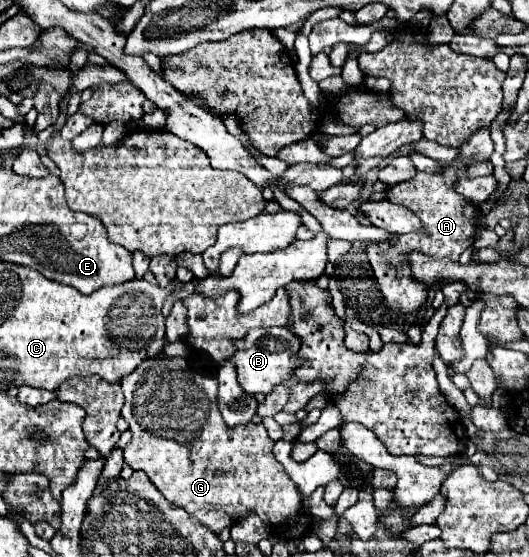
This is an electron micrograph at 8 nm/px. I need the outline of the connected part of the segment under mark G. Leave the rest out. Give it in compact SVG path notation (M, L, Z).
M158 354L154 356L152 360L148 362L142 362L140 368L136 368L132 374L128 374L128 378L122 378L120 380L122 384L122 392L124 392L124 408L122 408L122 416L128 420L130 424L130 430L132 430L132 440L130 444L124 448L124 460L126 464L132 468L132 470L142 470L146 472L146 476L152 480L152 484L162 492L162 496L172 502L174 506L180 506L184 508L192 518L196 518L202 526L206 526L208 530L212 530L214 534L220 534L224 528L230 528L234 522L242 520L242 518L248 518L248 516L258 516L266 526L280 526L282 522L294 518L296 514L304 514L304 502L302 502L302 494L298 492L298 488L290 482L290 478L286 476L284 472L284 466L274 458L272 454L272 446L274 446L274 440L268 436L268 432L264 430L262 424L252 424L248 422L246 426L236 426L236 428L230 428L230 426L224 426L224 420L220 418L220 412L218 412L218 406L216 406L216 378L212 376L202 376L198 372L192 372L188 368L188 364L180 358L168 358L166 354Z

